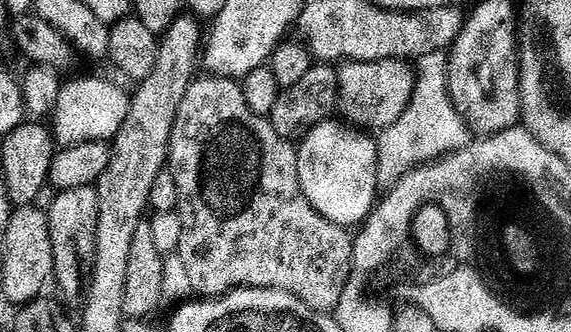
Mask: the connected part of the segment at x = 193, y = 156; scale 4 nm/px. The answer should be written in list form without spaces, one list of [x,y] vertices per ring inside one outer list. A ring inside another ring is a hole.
[[[207,77],[211,79],[199,79],[196,81],[188,82],[187,88],[181,97],[181,105],[177,109],[177,117],[175,118],[175,124],[173,125],[173,129],[171,130],[171,143],[167,149],[167,162],[166,166],[169,168],[169,175],[171,171],[171,179],[175,182],[175,199],[179,202],[179,207],[177,207],[177,214],[180,219],[179,225],[179,239],[177,246],[177,256],[181,263],[183,269],[185,269],[185,274],[192,286],[192,292],[196,296],[199,297],[218,297],[221,295],[227,294],[228,291],[234,291],[241,287],[271,287],[274,291],[284,291],[285,293],[289,293],[293,297],[297,297],[301,300],[305,305],[309,305],[310,307],[315,308],[316,311],[326,312],[328,309],[334,308],[336,306],[336,302],[341,294],[341,287],[339,287],[339,282],[343,279],[343,274],[347,271],[347,265],[349,269],[349,264],[352,262],[352,248],[353,243],[349,238],[347,240],[348,232],[344,230],[344,228],[339,227],[335,223],[331,223],[326,219],[326,217],[322,216],[321,213],[317,211],[309,203],[309,201],[305,197],[305,193],[302,192],[302,187],[299,184],[299,181],[296,176],[296,148],[294,146],[290,147],[288,140],[278,135],[277,129],[272,125],[270,118],[264,117],[262,115],[255,115],[253,113],[253,109],[249,109],[249,105],[247,104],[247,99],[243,95],[243,88],[240,86],[238,82],[234,79],[226,78],[226,77]]]

